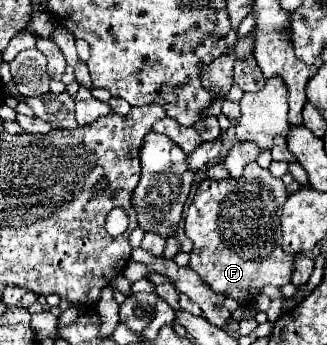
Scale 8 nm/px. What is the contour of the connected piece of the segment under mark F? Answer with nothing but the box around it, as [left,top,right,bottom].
[185,162,295,304]

